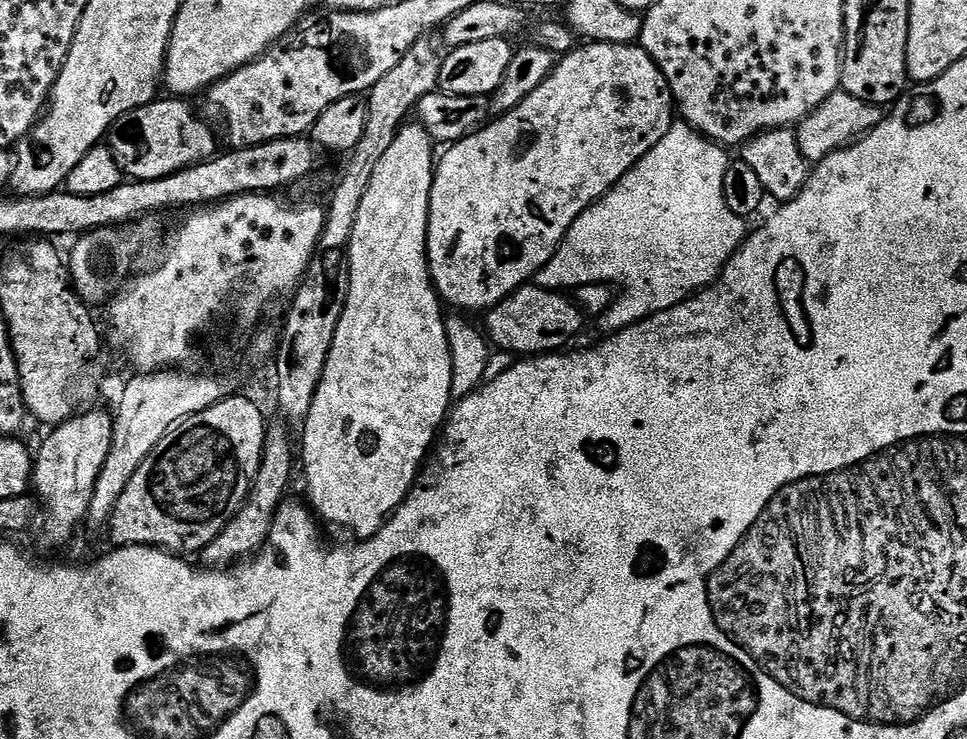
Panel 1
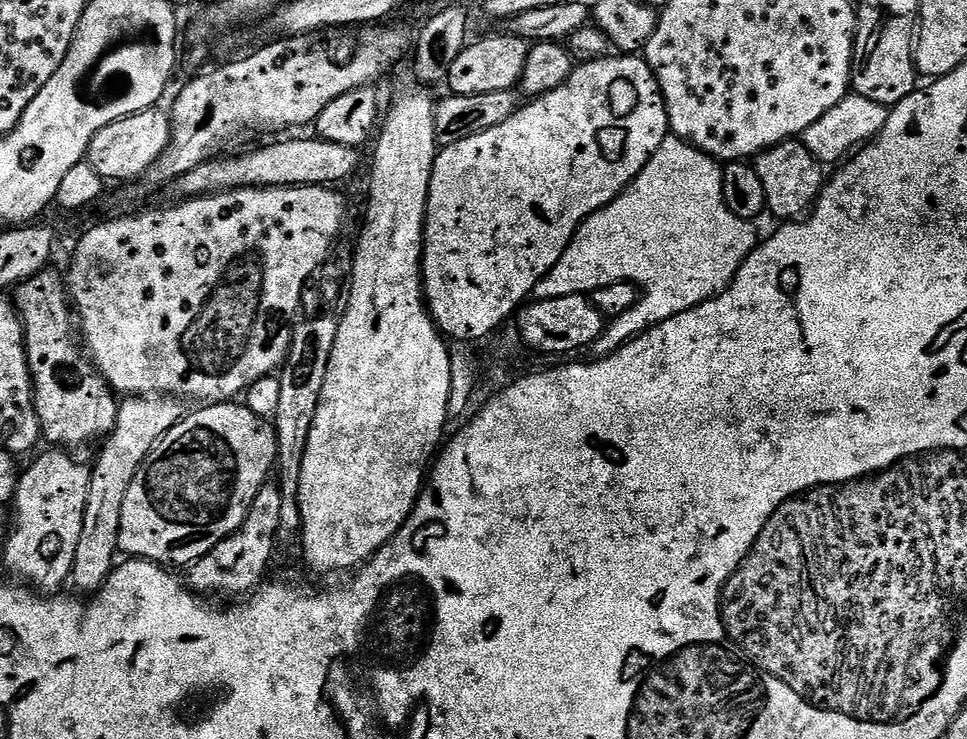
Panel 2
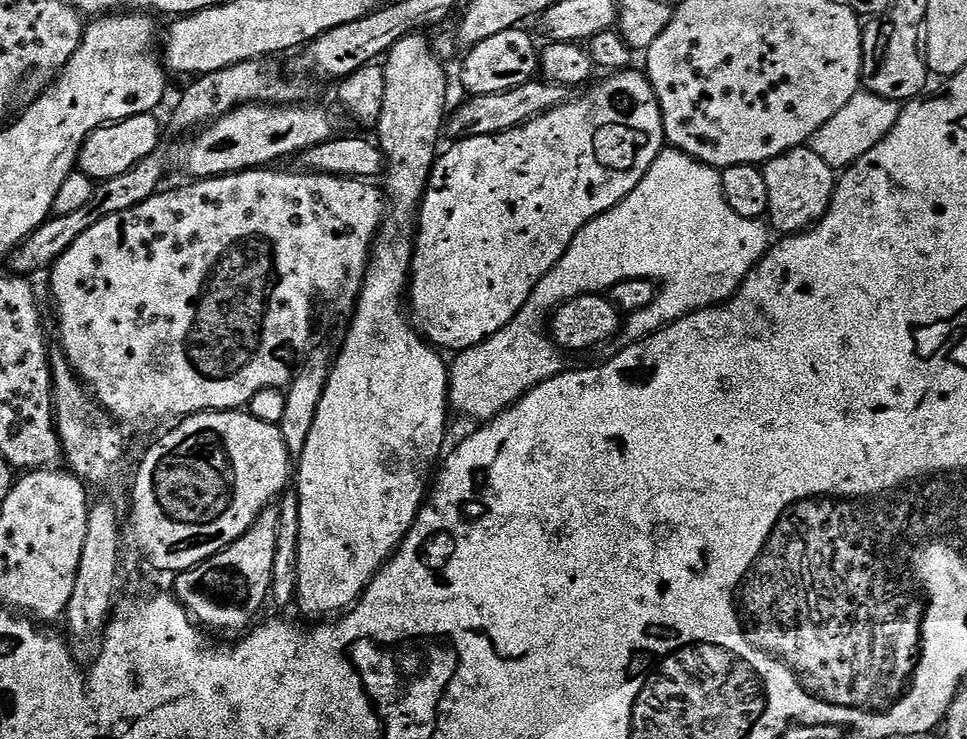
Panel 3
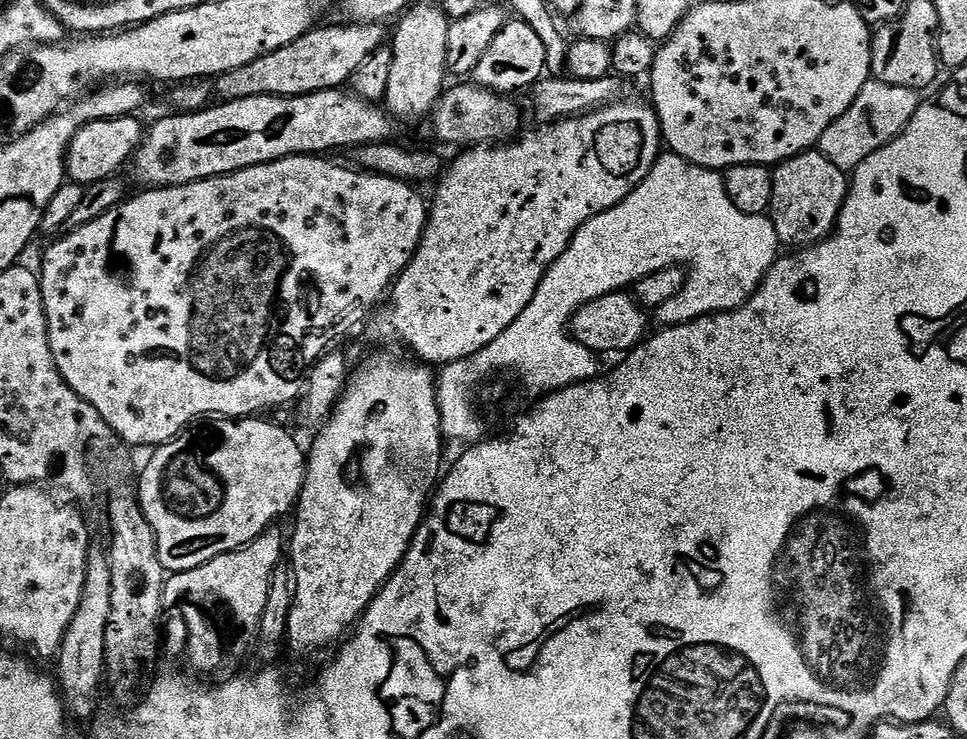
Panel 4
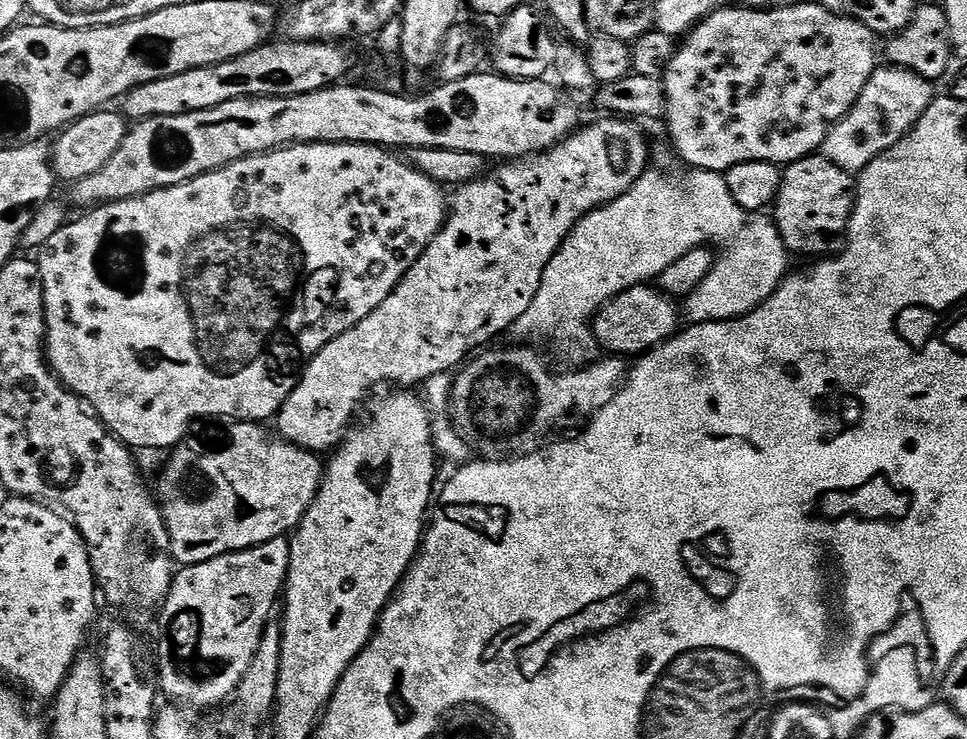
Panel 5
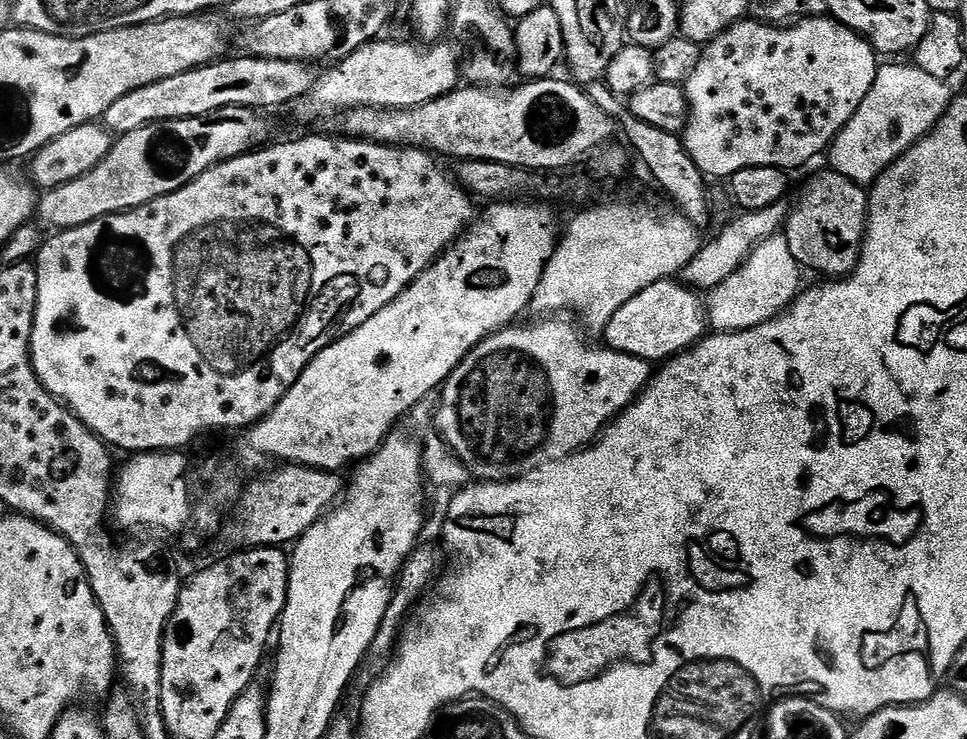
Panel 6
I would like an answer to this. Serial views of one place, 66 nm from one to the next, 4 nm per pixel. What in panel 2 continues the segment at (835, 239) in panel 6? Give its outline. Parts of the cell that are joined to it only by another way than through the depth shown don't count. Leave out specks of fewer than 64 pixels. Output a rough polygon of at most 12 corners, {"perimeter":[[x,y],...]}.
{"perimeter":[[799,139],[755,157],[767,211],[803,217],[826,183]]}

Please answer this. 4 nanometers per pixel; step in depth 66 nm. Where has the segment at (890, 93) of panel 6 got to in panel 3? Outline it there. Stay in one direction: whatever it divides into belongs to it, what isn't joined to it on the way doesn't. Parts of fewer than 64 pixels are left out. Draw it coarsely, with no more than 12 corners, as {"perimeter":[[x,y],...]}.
{"perimeter":[[856,92],[810,146],[832,169],[883,142],[901,105]]}

